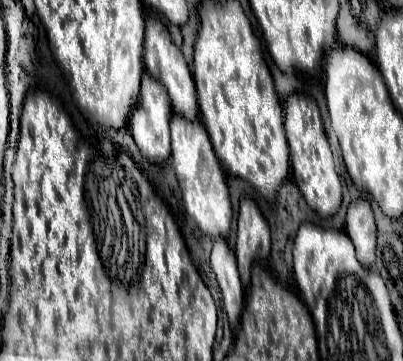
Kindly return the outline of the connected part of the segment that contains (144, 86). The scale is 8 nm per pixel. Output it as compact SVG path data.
M143 74L141 82L141 102L133 110L129 120L129 130L133 134L133 140L141 152L143 158L147 158L153 164L163 164L169 158L169 120L171 120L171 106L169 96L165 94L165 86L159 82L153 82L149 74Z

